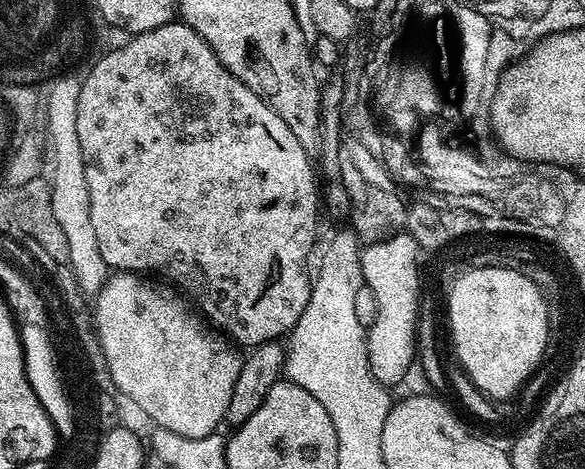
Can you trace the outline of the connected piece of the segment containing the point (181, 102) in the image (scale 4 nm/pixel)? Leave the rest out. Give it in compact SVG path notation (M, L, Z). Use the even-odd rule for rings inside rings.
M175 20L164 24L160 28L152 28L143 34L135 34L127 37L125 40L127 42L124 43L123 46L118 46L115 50L108 51L87 74L84 74L82 87L80 88L80 108L76 116L76 128L72 131L73 137L78 139L80 148L82 149L84 176L88 180L88 204L92 208L92 224L96 231L96 241L100 244L100 256L104 256L107 267L114 272L150 272L146 270L155 270L156 273L163 274L166 278L171 278L171 280L166 280L173 283L175 287L183 286L183 288L178 288L185 291L192 299L192 302L192 297L194 297L195 303L193 302L193 305L197 307L215 327L223 326L223 328L218 328L225 331L235 343L243 342L246 348L256 347L261 344L261 342L273 342L281 339L283 336L289 335L294 325L300 320L300 316L304 316L304 308L308 308L308 300L310 299L312 274L311 271L306 271L306 265L310 262L310 253L313 252L314 241L318 238L318 206L320 210L320 182L316 177L315 163L304 152L304 147L300 144L300 140L296 140L296 135L293 134L292 128L288 128L288 124L284 124L284 120L280 120L280 116L277 112L275 112L261 96L256 92L252 92L252 88L248 88L248 84L244 84L239 78L234 76L232 72L224 66L222 61L218 59L216 52L202 39L200 32L196 32L191 26L187 26L185 22Z

